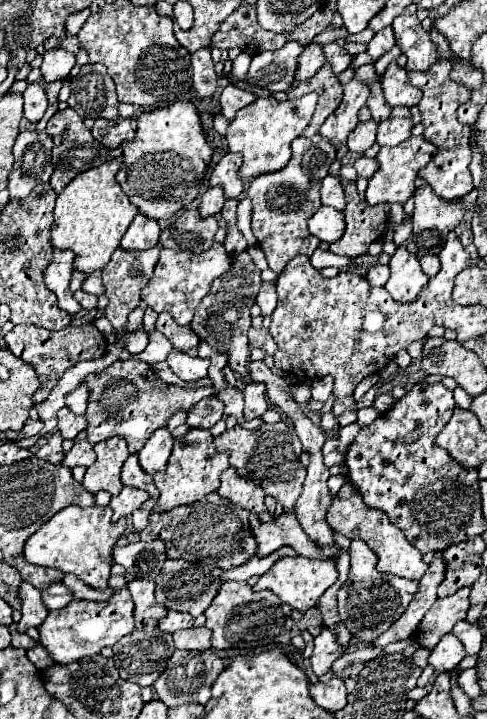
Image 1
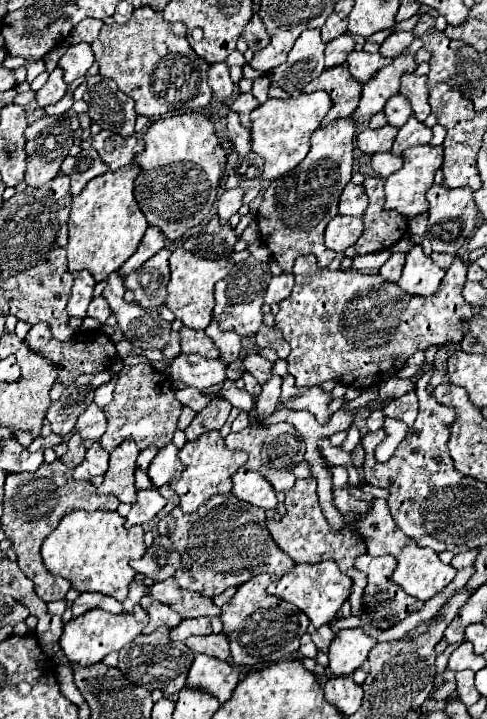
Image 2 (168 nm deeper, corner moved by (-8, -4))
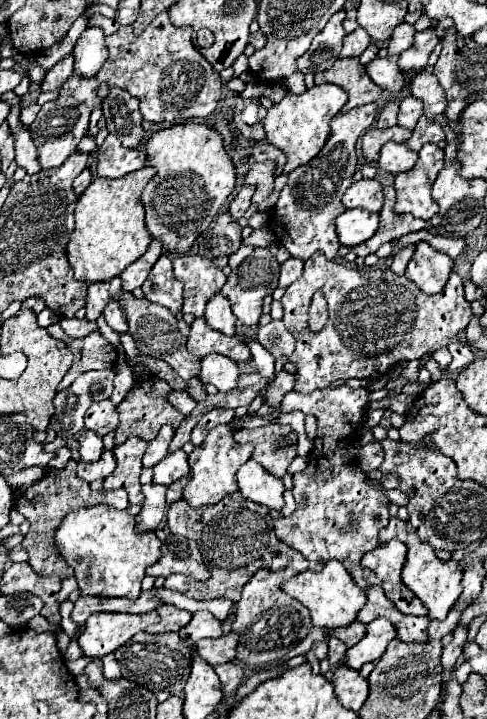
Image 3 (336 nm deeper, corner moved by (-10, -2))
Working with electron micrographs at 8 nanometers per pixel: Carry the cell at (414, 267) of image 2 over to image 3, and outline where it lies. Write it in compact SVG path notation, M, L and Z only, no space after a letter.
M422 241L416 245L414 257L410 259L404 275L414 281L424 293L434 295L446 285L452 265L454 261L446 253L440 253Z

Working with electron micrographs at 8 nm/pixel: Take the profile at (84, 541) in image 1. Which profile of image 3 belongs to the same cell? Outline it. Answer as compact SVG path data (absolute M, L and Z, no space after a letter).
M108 505L70 511L58 527L56 547L74 569L80 593L90 597L138 599L146 567L162 557L162 541L154 533L138 533L134 517L128 511L116 511Z

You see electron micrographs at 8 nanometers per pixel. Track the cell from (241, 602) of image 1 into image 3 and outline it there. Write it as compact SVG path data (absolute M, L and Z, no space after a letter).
M260 569L242 589L242 599L238 601L236 621L232 623L232 631L238 631L238 659L246 665L272 665L282 659L294 645L298 645L308 631L312 629L308 609L296 599L288 597L282 591L282 583L297 575L291 569L274 572Z

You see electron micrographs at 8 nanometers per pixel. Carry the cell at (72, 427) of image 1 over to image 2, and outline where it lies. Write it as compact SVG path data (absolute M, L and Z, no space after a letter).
M94 403L88 405L88 409L78 417L74 431L82 437L82 439L90 439L90 441L98 441L104 431L106 431L106 417L104 411L98 409Z

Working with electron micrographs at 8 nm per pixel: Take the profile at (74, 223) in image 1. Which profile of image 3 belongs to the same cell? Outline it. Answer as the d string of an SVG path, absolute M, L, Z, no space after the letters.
M142 167L140 171L128 173L120 179L96 177L92 185L78 197L74 211L76 225L70 233L70 243L66 249L78 281L110 281L146 253L152 237L144 225L144 205L140 201L140 193L154 175L154 167Z

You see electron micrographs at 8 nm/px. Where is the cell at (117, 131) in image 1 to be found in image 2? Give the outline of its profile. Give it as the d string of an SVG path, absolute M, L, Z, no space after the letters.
M100 131L94 137L92 147L98 151L98 155L110 167L110 171L116 171L116 169L132 163L134 155L142 151L142 143L136 139L136 135L122 137L112 131Z

